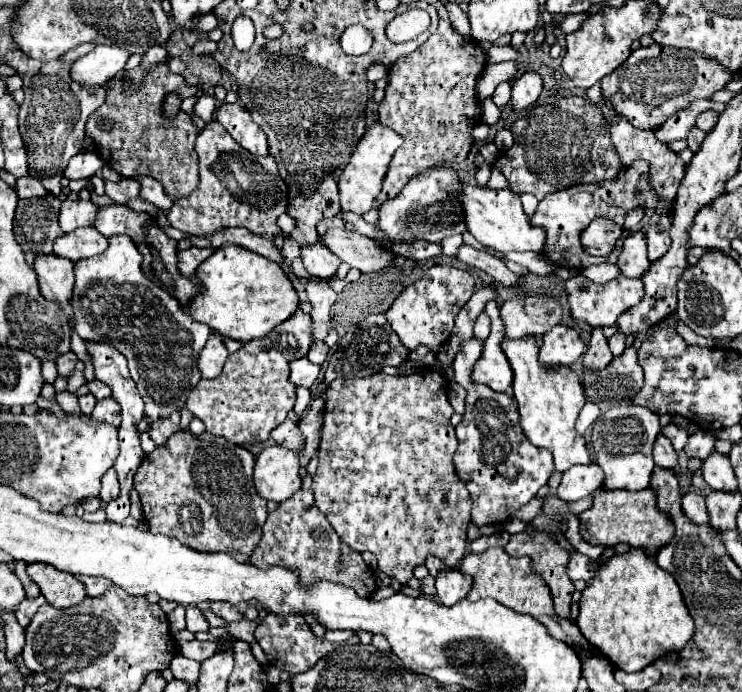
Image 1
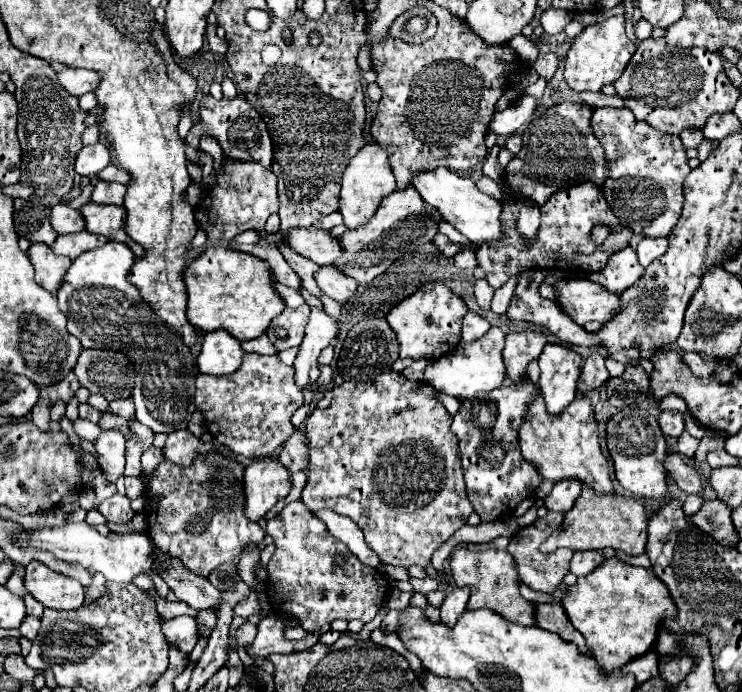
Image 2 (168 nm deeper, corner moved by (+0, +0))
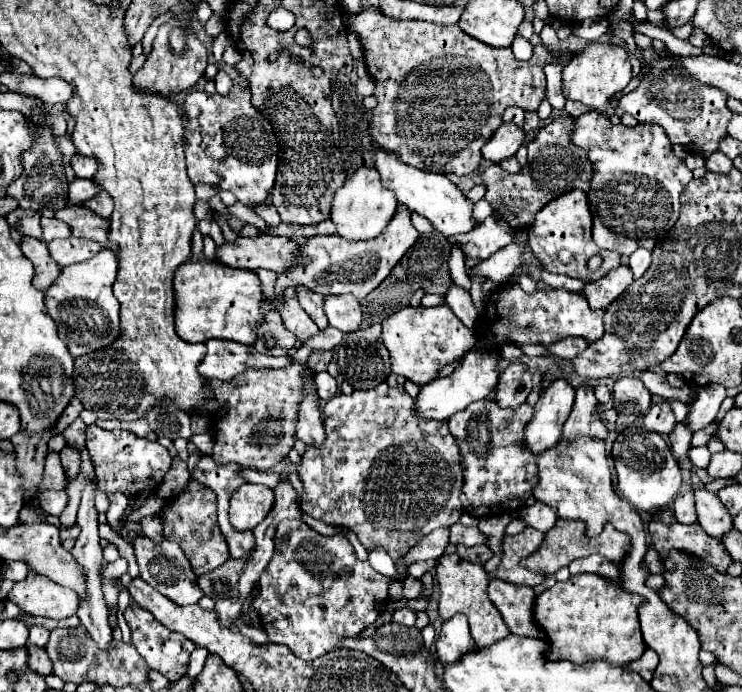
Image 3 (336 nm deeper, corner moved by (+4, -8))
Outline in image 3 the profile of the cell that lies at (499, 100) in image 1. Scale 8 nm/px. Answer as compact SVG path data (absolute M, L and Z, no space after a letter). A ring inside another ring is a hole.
M516 106L509 107L505 110L502 120L504 122L515 122L520 127L522 127L522 124L524 123L524 110ZM518 118L523 118L523 119L518 119Z

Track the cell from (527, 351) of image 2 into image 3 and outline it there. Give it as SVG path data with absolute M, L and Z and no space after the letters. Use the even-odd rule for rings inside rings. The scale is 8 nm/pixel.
M515 361L501 375L495 387L495 401L499 407L519 407L531 393L531 373L529 369Z

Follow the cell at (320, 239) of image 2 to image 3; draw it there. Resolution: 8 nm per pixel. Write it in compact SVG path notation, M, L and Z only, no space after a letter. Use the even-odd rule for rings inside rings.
M237 237L233 243L225 241L217 247L217 261L237 269L271 269L275 273L285 271L295 263L297 243L287 237Z

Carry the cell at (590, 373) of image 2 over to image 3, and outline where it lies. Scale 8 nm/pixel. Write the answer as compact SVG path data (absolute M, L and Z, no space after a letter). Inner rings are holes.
M581 387L577 391L573 411L563 427L563 437L571 441L577 435L589 435L589 437L597 437L597 439L605 441L607 433L609 433L609 429L599 421L599 415L597 415L597 399L595 399L593 389Z

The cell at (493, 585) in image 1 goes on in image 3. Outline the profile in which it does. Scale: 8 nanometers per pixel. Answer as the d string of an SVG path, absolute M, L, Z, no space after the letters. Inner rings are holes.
M445 553L435 567L435 581L439 585L439 617L443 621L451 619L455 613L461 613L469 619L469 629L479 643L477 647L491 647L499 639L507 637L507 627L503 623L503 617L499 611L495 611L495 605L487 599L487 583L489 575L485 573L481 563L471 563L463 561L457 557L457 553Z

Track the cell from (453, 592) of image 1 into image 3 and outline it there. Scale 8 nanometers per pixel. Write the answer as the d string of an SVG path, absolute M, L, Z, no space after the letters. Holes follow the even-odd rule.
M455 615L455 619L443 623L443 629L437 639L437 657L443 663L443 667L447 667L449 663L457 663L459 659L463 659L465 653L473 651L475 647L477 645L469 633L467 619Z

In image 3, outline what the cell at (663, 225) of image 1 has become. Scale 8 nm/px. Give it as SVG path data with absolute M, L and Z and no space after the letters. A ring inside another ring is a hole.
M639 249L639 251L635 251L635 253L629 257L629 267L631 267L635 279L639 279L639 277L647 271L649 265L651 265L651 251Z

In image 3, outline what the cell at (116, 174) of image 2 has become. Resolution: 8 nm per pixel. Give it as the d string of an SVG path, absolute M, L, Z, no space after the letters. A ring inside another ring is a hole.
M73 179L69 183L69 195L67 195L67 205L77 205L77 203L85 203L87 199L91 199L93 195L97 195L99 187L95 187L91 183L91 179Z

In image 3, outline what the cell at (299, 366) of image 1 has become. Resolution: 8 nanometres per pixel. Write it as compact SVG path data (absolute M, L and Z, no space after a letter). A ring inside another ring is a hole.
M321 371L321 373L315 373L315 385L317 385L317 395L327 401L331 397L337 395L339 387L337 387L337 381L327 373L327 371Z

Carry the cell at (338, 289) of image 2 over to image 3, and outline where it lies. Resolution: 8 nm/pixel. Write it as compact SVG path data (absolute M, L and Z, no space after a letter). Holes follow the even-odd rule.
M337 295L325 299L325 315L331 327L337 327L343 333L357 331L363 321L361 303L351 295Z

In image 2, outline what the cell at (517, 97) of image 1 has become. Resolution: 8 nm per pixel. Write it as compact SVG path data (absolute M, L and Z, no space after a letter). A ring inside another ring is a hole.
M523 93L517 101L513 101L505 111L497 111L489 129L497 135L513 135L529 117L533 115L537 107L537 99L533 95Z

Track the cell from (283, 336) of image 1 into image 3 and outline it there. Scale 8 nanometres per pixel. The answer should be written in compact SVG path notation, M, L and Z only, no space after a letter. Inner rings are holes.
M277 311L265 313L265 321L257 329L255 349L265 355L281 357L287 355L287 351L295 345L295 335L283 327L283 319Z

